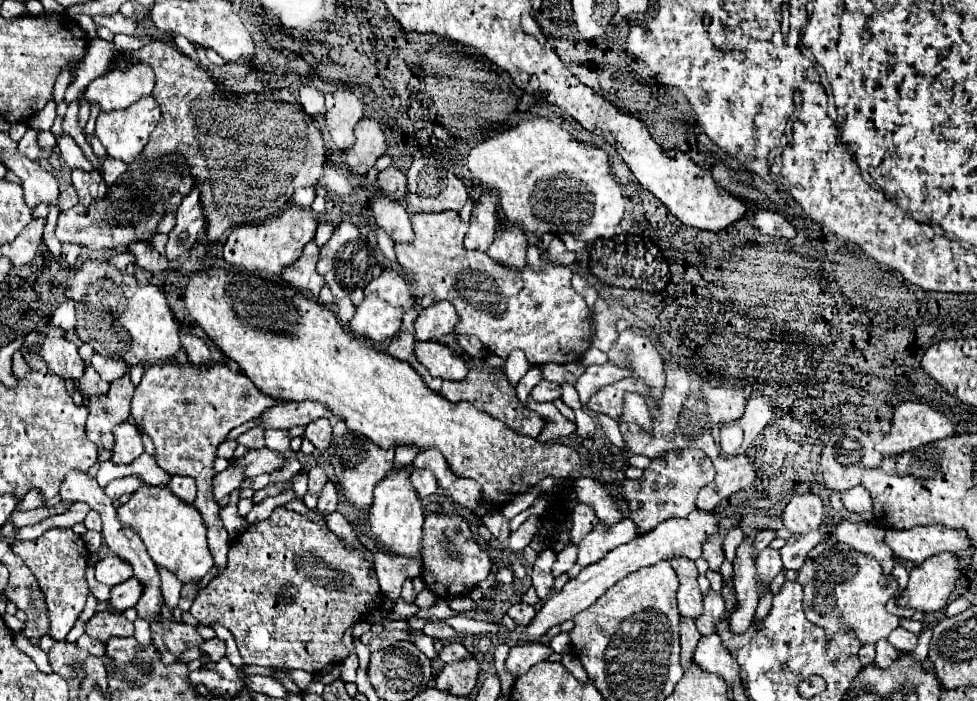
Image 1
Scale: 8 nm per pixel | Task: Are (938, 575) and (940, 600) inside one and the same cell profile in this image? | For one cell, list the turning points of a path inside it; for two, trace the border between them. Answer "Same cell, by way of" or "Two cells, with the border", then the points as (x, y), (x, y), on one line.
Same cell, by way of (939, 590)

